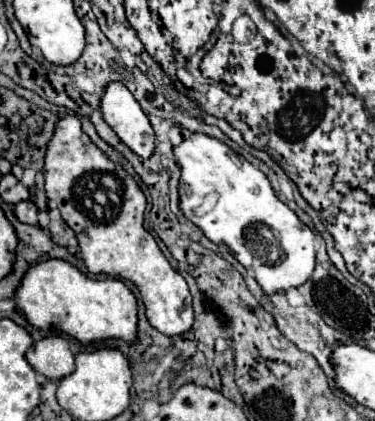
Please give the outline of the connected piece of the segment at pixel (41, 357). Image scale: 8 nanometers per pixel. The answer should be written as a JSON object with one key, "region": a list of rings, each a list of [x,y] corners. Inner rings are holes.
{"region":[[[50,335],[36,341],[28,349],[26,359],[34,367],[34,371],[46,375],[48,379],[66,377],[74,369],[74,355],[70,351],[70,345],[60,335]]]}

